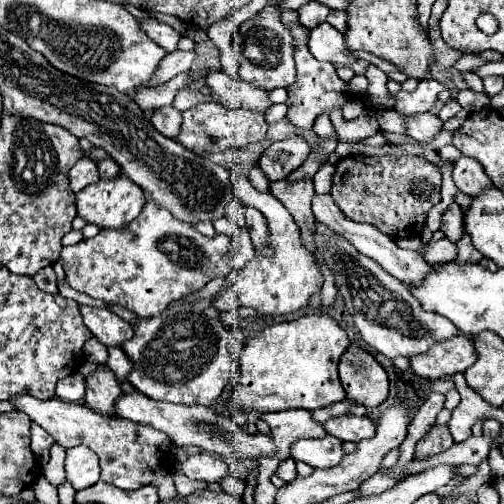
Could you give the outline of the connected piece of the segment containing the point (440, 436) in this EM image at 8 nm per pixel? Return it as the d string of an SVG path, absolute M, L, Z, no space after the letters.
M435 424L435 426L429 430L429 434L417 442L413 460L415 460L415 462L423 462L423 460L429 458L429 456L435 456L435 454L445 452L445 450L451 448L453 444L455 444L455 442L453 442L453 438L451 438L447 426Z

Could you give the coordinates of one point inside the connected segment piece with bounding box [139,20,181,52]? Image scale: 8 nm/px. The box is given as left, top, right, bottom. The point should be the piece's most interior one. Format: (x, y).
(168, 37)

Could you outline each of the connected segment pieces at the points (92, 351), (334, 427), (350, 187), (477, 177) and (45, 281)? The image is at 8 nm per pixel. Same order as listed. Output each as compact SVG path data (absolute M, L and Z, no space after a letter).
M91 338L91 340L85 344L85 354L89 356L91 362L97 362L97 364L105 364L107 358L109 358L107 346L99 344L99 340L95 340L95 338Z
M353 414L335 416L327 420L323 426L331 436L337 436L339 440L345 442L359 442L375 436L375 424L367 416L353 416Z
M413 154L347 156L335 164L331 196L353 222L373 224L393 240L419 236L425 226L425 212L441 200L441 170L427 158Z
M461 156L455 162L453 182L467 196L477 196L483 188L491 186L491 180L485 174L483 166L475 158L467 158L467 156Z
M47 266L47 268L43 268L41 272L37 272L35 276L33 276L33 280L35 280L35 284L41 288L41 290L45 290L45 292L57 292L57 280L55 280L55 270L53 270L53 266Z

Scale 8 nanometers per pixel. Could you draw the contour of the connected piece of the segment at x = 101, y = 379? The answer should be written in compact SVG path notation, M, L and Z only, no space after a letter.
M97 370L85 380L87 380L85 406L101 416L117 416L115 400L119 400L123 392L115 380L115 374L111 370Z

